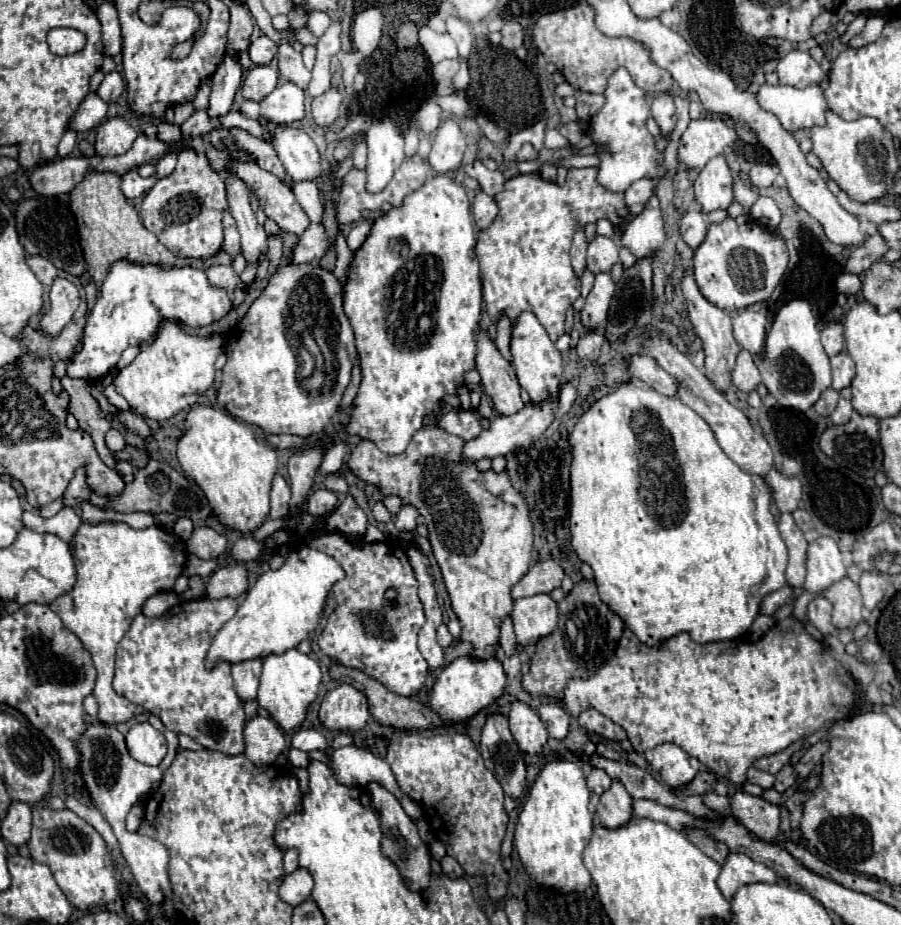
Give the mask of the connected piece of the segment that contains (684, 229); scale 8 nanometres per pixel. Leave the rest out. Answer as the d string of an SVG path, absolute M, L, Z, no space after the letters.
M691 210L681 218L681 236L695 250L705 240L707 226L709 226L709 222L707 222L705 214Z

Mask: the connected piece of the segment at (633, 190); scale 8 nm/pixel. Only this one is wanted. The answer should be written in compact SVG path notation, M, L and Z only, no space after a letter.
M637 180L635 184L629 186L629 190L625 192L625 204L633 216L637 216L643 210L643 206L649 200L649 196L653 194L655 186L657 186L655 180Z

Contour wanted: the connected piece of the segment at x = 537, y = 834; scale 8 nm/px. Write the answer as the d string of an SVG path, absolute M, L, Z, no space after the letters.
M551 760L543 764L543 768L539 770L529 788L529 794L523 802L523 810L519 812L515 824L515 848L519 852L519 858L527 874L531 874L541 886L551 886L561 892L583 892L591 884L591 874L587 872L581 860L581 854L585 850L585 844L589 844L593 828L593 816L587 810L587 804L589 804L589 790L585 786L585 774L579 762Z

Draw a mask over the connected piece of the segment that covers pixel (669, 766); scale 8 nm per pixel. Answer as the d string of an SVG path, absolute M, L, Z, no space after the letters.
M673 742L659 744L651 750L651 770L671 788L689 784L695 776L695 770L689 764L687 752L683 752Z

